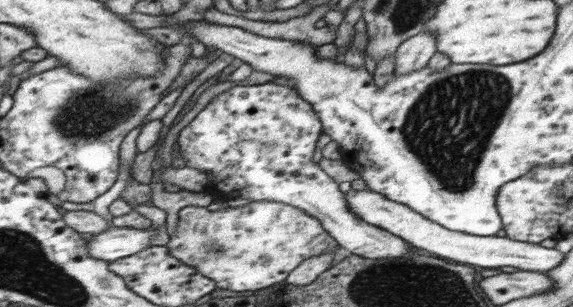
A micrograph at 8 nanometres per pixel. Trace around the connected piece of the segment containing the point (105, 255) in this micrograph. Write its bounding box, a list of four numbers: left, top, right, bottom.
[87,225,156,261]

